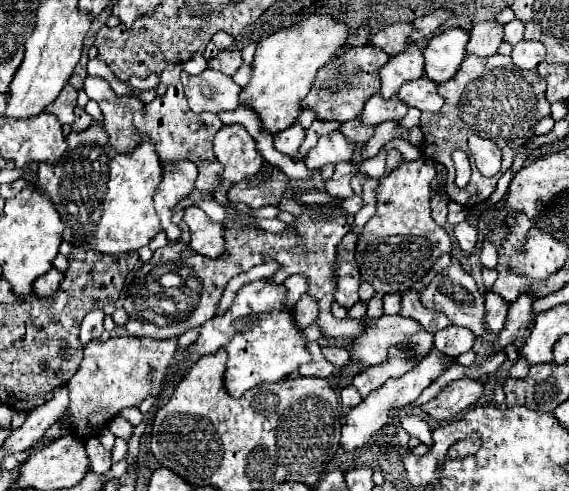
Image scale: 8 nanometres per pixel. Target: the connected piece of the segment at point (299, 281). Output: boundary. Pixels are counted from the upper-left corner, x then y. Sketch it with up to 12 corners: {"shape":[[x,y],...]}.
{"shape":[[291,276],[287,288],[287,308],[293,308],[307,292],[305,276]]}

